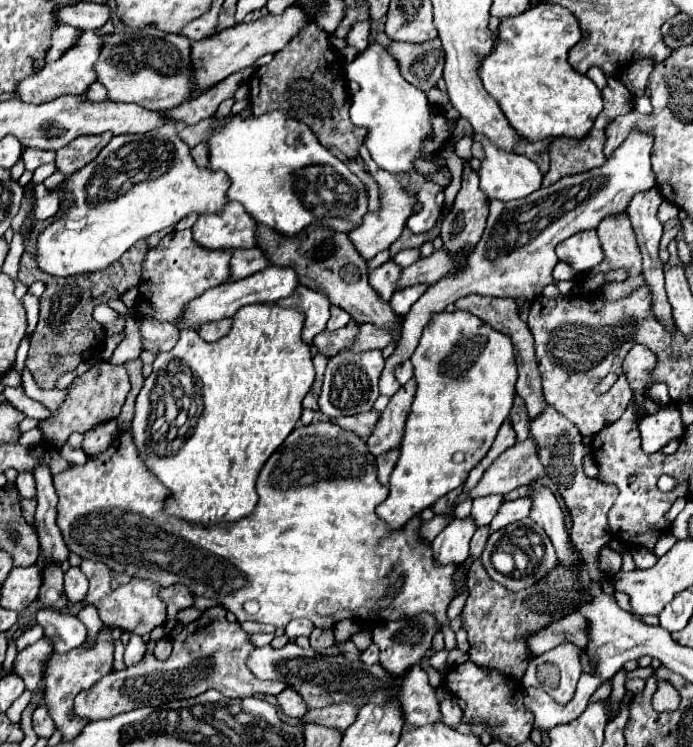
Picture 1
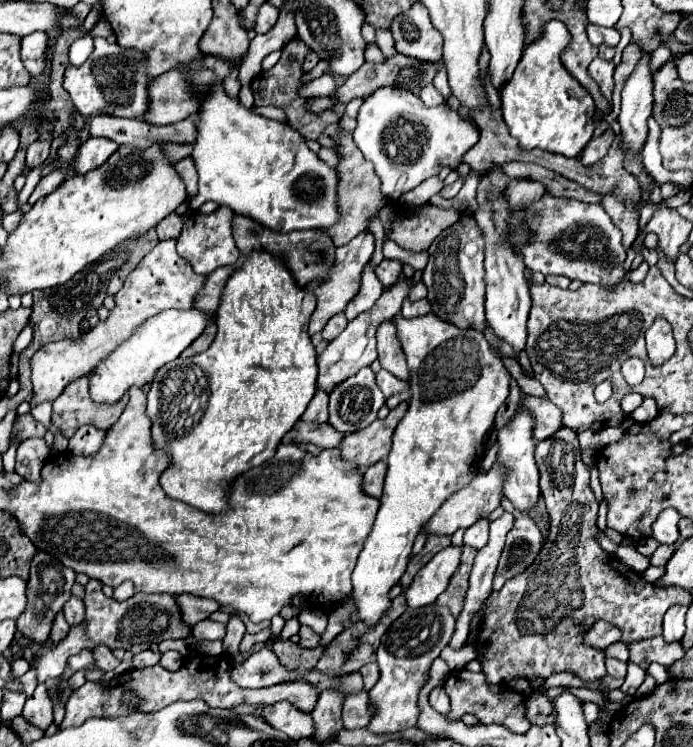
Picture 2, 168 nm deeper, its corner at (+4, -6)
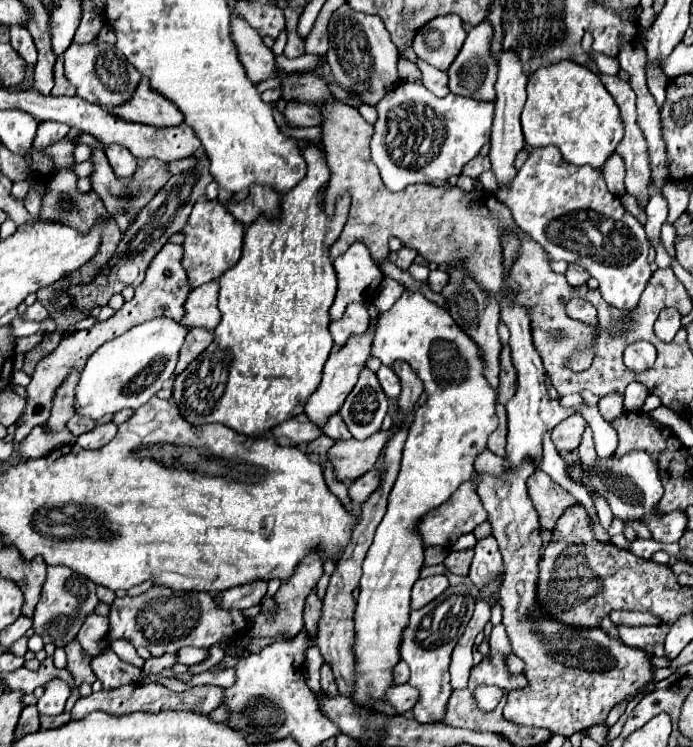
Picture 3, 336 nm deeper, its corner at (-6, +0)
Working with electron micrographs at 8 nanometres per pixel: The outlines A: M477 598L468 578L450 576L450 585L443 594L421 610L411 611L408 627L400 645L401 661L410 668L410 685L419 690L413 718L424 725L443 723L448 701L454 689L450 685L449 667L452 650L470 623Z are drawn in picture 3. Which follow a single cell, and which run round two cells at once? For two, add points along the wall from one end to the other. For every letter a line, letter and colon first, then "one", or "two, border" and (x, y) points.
A: one

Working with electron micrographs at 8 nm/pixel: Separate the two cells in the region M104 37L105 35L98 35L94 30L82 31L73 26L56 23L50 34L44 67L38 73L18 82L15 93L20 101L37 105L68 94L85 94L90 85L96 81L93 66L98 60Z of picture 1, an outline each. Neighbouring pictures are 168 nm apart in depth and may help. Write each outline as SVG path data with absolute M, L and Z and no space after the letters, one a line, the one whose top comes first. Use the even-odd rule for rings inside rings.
M56 23L50 34L50 45L46 49L45 63L52 63L62 58L71 46L75 46L82 32L73 26Z
M94 30L83 31L75 46L71 46L70 50L67 50L62 55L62 58L52 63L45 63L38 73L23 78L21 82L18 82L15 93L20 101L37 105L45 104L45 102L50 102L50 100L68 94L85 94L90 85L96 81L93 66L98 60L104 37L105 35L98 35Z

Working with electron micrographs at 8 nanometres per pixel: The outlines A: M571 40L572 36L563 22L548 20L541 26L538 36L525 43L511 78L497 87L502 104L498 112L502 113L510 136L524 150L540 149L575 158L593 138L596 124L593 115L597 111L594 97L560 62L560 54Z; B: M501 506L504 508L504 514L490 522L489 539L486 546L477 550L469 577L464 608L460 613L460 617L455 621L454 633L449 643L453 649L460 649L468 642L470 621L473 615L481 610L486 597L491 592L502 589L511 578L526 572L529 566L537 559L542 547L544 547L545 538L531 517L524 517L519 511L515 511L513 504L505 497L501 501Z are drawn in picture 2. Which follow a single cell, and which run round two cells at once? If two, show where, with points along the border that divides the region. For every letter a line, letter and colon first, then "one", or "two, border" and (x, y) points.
A: one
B: two, border (505, 511), (508, 510), (512, 514), (514, 523), (505, 537), (493, 573), (493, 590)

